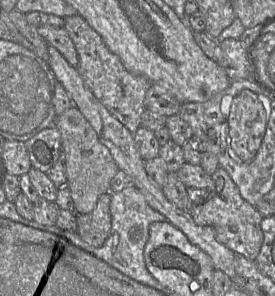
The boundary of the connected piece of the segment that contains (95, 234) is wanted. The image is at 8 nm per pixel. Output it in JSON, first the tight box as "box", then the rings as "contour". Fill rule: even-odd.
{"box":[78,191,111,247],"contour":[[[110,191],[102,194],[88,215],[78,216],[78,235],[88,245],[100,247],[109,236],[111,229]]]}

